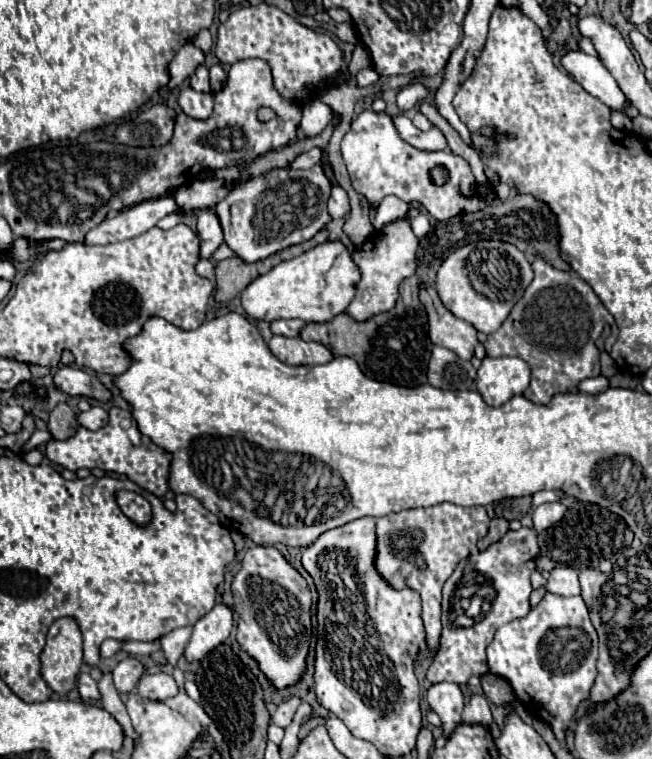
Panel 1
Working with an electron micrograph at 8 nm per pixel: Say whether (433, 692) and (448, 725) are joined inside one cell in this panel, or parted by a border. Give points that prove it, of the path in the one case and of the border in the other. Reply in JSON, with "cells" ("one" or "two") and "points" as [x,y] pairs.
{"cells":"one","points":[[442,710],[449,725]]}

